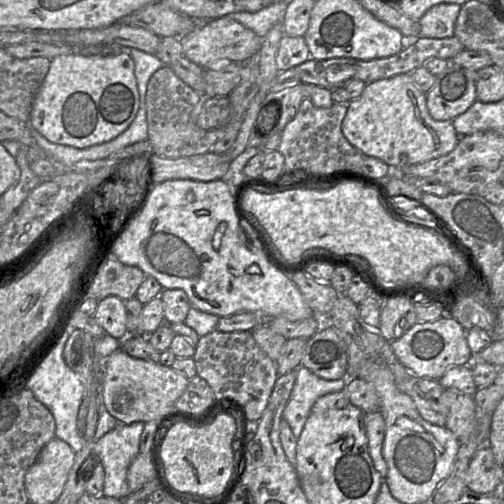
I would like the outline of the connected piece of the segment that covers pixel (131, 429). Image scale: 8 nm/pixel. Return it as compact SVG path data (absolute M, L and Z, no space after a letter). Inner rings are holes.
M144 422L119 423L94 444L94 457L105 471L102 495L124 500L130 489L127 472L140 453L140 437Z

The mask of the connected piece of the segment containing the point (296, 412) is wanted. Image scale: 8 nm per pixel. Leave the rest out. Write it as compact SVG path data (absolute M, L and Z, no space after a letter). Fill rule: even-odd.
M302 365L296 370L296 380L285 407L283 419L288 422L297 439L303 431L315 402L326 394L344 390L346 381L347 379L322 379Z

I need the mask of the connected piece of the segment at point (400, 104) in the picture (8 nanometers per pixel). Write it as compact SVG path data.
M411 73L366 84L361 95L350 100L342 132L352 146L365 156L382 160L392 172L445 156L458 143L452 121L436 121L430 116L426 93L416 86Z

